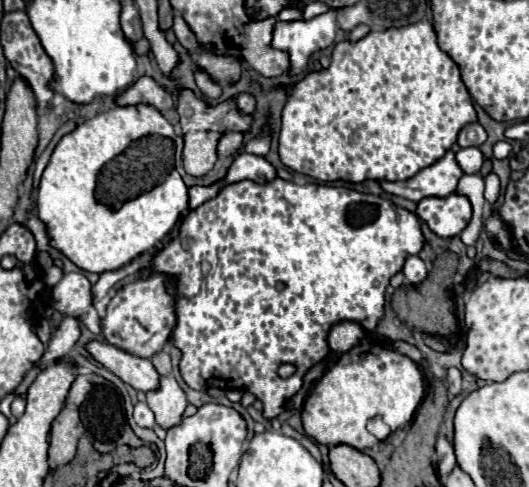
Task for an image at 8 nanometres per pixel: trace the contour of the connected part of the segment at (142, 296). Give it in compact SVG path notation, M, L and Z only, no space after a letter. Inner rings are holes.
M153 272L147 278L123 286L109 302L107 316L103 318L105 340L129 354L137 354L139 358L151 358L157 354L169 342L175 328L175 296L167 286L171 280L173 276L169 274Z

